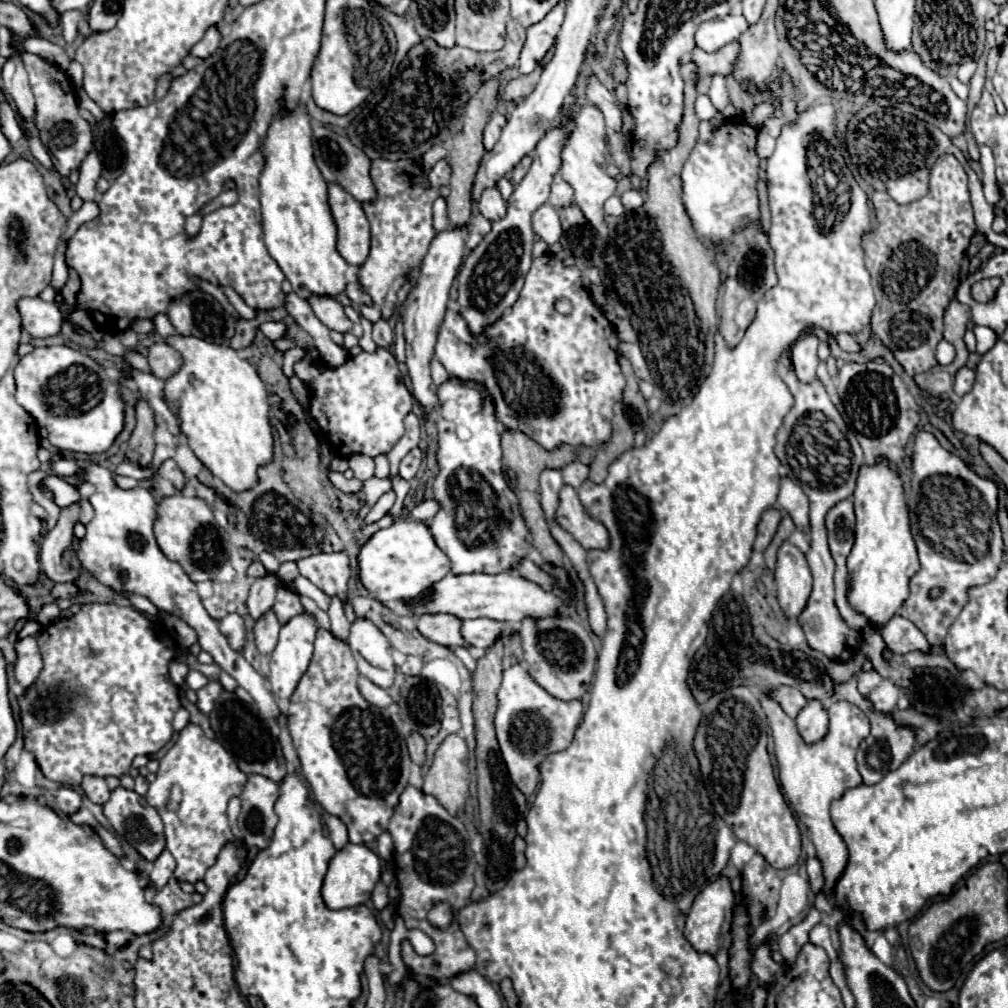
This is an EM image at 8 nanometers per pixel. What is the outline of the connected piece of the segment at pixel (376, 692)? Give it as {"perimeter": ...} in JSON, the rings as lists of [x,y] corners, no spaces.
{"perimeter":[[[364,676],[358,678],[358,690],[360,690],[360,694],[362,694],[372,706],[386,708],[386,706],[392,704],[392,698],[388,696],[388,692],[382,690],[382,688],[378,688],[376,684],[372,684],[372,682],[370,682],[368,678],[364,678]]]}

